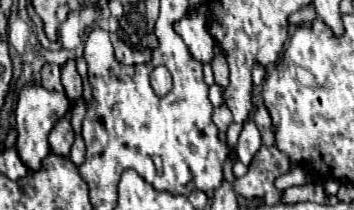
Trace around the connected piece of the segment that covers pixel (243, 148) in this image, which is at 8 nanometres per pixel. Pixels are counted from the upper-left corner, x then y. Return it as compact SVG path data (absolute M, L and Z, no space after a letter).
M246 121L240 137L238 137L238 145L236 145L236 153L238 153L238 159L244 163L244 165L250 165L252 157L258 153L258 149L262 147L262 137L260 137L260 131L258 127L254 125L254 121Z

